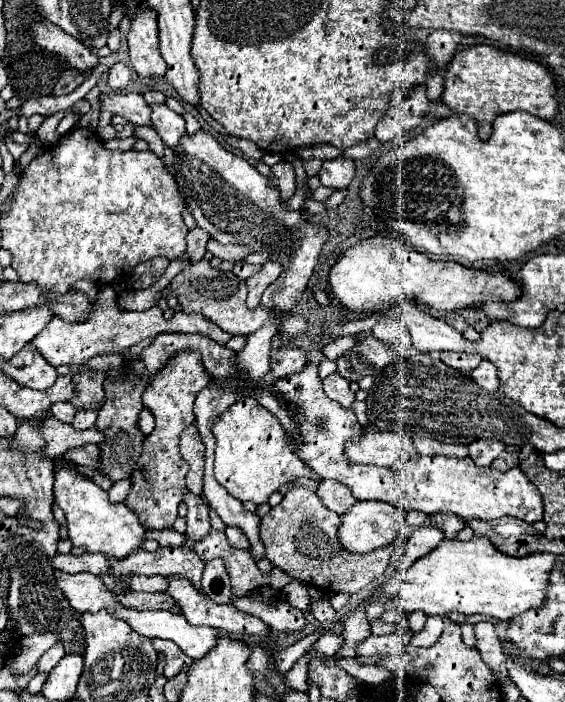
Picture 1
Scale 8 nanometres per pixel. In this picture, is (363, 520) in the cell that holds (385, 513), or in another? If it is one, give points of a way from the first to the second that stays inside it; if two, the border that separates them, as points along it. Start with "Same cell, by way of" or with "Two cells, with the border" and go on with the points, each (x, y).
Same cell, by way of (373, 515)

